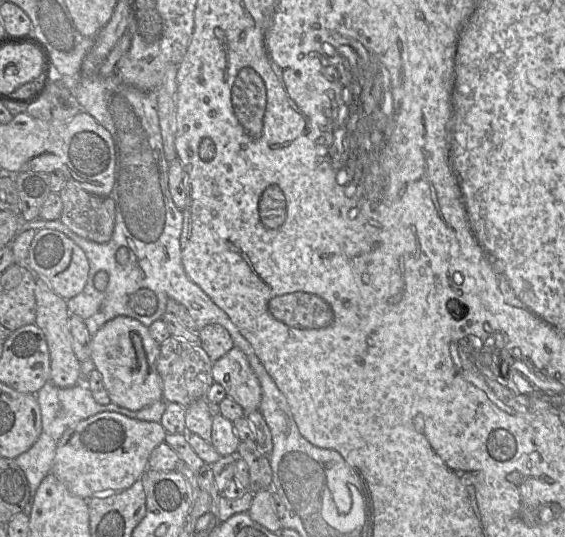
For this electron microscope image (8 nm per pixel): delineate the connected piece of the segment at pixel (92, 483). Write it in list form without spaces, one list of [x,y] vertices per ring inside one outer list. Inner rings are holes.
[[[101,412],[69,427],[56,447],[52,472],[75,496],[109,496],[131,487],[148,469],[152,451],[165,442],[168,432],[158,422]]]

